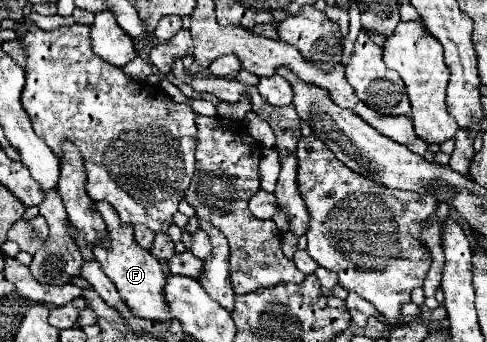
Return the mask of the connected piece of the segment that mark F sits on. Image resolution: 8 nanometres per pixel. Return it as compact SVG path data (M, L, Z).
M94 202L94 206L96 206L94 210L102 216L104 224L106 224L106 230L110 234L108 244L102 244L102 242L98 244L96 242L92 246L94 258L102 266L104 274L114 282L114 286L118 288L118 294L126 300L126 304L130 306L130 310L136 316L168 326L170 324L170 320L168 320L168 304L164 304L164 294L162 294L166 278L164 278L160 262L148 250L138 246L138 242L134 238L134 228L130 224L122 224L118 214L114 212L114 208L108 202Z

